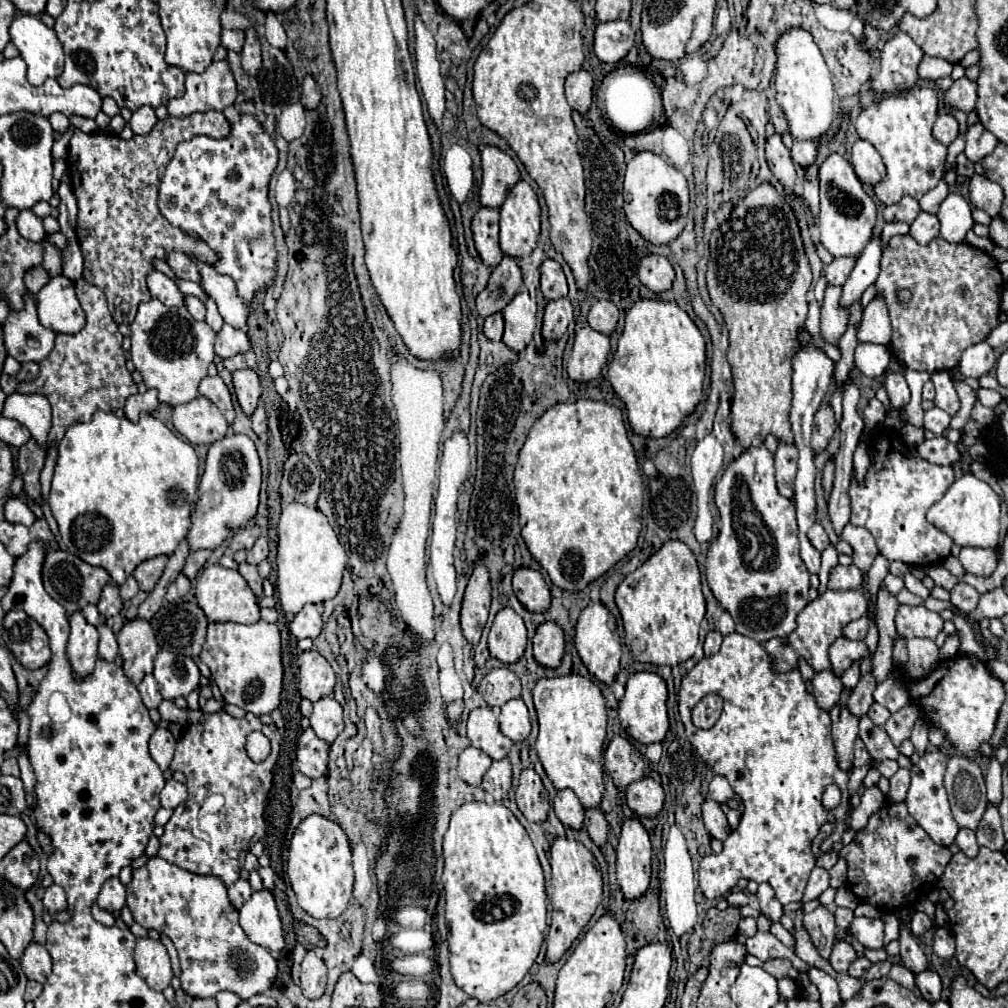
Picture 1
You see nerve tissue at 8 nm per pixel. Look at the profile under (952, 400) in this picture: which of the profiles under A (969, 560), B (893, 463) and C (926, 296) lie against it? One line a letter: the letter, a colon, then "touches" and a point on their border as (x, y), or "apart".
A: apart
B: apart
C: touches (942, 370)

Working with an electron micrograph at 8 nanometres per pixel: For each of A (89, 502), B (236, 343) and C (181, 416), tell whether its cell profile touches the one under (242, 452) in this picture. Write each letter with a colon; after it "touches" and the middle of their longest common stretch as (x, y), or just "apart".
A: touches (194, 500)
B: apart
C: touches (217, 440)

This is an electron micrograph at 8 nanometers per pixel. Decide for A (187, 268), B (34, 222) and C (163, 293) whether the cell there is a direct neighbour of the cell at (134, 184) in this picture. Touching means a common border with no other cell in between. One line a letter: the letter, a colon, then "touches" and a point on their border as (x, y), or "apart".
A: touches (175, 250)
B: apart
C: touches (146, 284)

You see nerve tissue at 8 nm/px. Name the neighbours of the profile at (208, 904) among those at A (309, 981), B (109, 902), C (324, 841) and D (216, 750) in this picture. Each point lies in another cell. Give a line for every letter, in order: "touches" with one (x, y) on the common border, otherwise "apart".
A: apart
B: touches (125, 896)
C: apart
D: touches (192, 872)

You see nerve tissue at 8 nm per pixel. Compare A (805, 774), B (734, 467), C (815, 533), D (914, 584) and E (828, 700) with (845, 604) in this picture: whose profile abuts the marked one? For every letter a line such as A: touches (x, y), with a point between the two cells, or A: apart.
A: touches (774, 661)
B: touches (796, 619)
C: apart
D: apart
E: touches (823, 668)

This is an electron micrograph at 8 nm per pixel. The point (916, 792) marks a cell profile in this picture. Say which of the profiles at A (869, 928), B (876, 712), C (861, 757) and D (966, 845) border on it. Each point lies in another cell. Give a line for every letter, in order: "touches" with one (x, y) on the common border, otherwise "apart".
A: apart
B: apart
C: apart
D: touches (957, 835)

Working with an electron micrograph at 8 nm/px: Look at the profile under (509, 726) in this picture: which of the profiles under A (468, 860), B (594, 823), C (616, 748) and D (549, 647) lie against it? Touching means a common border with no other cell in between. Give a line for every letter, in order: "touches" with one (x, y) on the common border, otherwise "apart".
A: apart
B: apart
C: apart
D: apart

